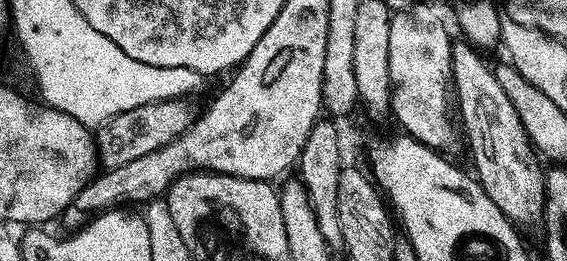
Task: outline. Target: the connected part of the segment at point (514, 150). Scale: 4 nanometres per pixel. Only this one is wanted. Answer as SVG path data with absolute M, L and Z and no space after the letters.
M460 40L452 47L452 76L454 98L460 101L460 116L468 133L468 146L476 161L480 187L498 204L498 208L517 227L532 226L545 221L547 184L545 171L535 162L537 151L528 139L526 128L510 104L510 96L502 92L495 69L483 62L481 53Z

